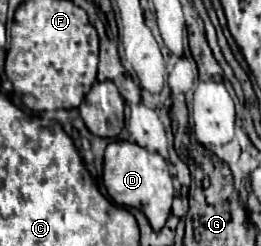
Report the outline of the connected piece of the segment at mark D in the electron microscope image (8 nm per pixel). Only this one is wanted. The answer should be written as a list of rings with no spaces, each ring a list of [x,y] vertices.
[[[114,140],[106,146],[104,154],[104,172],[102,182],[110,194],[110,198],[120,206],[132,206],[146,214],[152,230],[162,230],[170,216],[174,186],[172,176],[168,172],[166,160],[158,152],[148,152],[146,148],[128,142],[128,140]]]

